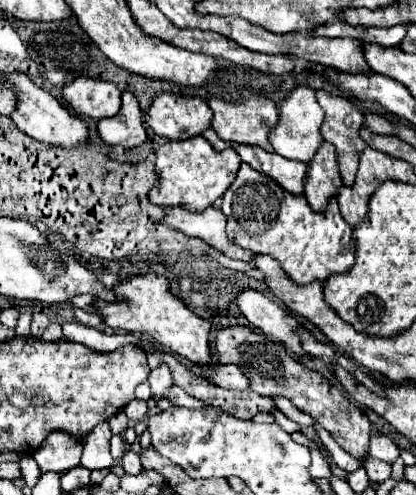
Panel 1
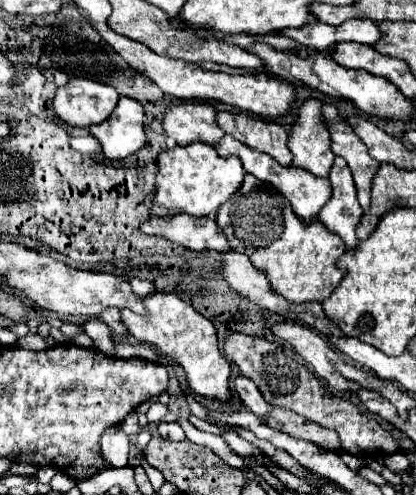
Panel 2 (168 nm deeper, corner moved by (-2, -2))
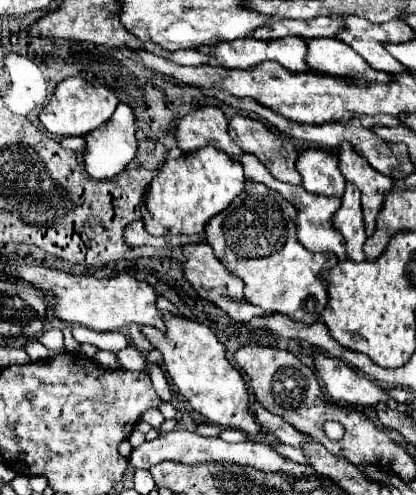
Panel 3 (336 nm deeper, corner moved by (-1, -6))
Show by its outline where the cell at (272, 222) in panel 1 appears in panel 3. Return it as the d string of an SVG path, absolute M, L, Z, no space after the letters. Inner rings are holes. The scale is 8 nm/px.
M246 181L244 191L226 207L214 215L206 225L206 239L214 249L214 255L240 279L244 279L244 297L248 303L258 305L266 311L290 315L302 323L316 323L328 303L328 285L322 279L322 271L328 267L332 253L312 253L296 239L296 209L280 193L268 189L266 185Z

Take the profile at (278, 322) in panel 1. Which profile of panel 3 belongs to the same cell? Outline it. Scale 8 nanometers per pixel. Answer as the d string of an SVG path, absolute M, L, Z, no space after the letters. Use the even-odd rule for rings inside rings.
M320 351L312 353L316 371L320 373L328 395L336 403L346 405L364 405L372 407L378 401L392 403L392 399L380 389L380 385L372 379L360 377L352 367L348 367L342 359L330 359Z

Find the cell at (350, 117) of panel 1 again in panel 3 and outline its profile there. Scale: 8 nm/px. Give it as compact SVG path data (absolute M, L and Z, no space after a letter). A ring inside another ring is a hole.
M342 143L338 147L338 165L346 181L354 183L362 193L366 235L372 235L376 229L376 215L382 207L382 199L392 189L392 179L378 173L350 143Z

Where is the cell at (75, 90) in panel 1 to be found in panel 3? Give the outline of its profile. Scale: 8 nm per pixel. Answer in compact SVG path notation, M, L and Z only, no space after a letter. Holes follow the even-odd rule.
M70 77L58 83L48 105L40 111L40 123L56 135L86 135L106 123L118 105L118 97L106 87L94 87L80 77Z

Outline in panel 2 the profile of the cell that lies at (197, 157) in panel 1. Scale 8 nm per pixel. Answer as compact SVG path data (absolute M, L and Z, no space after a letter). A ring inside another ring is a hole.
M191 143L187 147L167 149L157 157L157 185L151 213L169 217L187 213L193 217L213 215L243 183L245 169L237 157L219 157L215 147L207 143Z

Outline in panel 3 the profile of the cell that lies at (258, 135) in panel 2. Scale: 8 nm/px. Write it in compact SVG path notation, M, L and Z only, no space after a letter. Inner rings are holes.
M234 115L228 121L228 133L244 153L256 155L278 181L300 185L300 173L294 165L298 151L288 139L278 137L262 121L246 115Z

